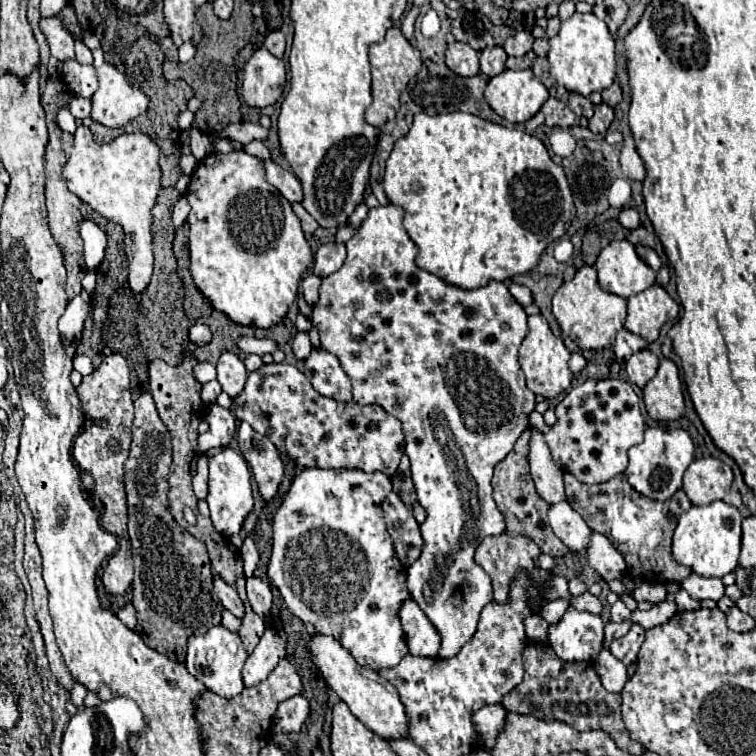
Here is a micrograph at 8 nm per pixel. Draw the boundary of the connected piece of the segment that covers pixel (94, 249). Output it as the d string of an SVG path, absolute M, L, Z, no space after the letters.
M83 219L81 221L81 237L85 241L85 263L93 271L103 261L105 247L107 247L107 235L99 225L95 225L89 219Z

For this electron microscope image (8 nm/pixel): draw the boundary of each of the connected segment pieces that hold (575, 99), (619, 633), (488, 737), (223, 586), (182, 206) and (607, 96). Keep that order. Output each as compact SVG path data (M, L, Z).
M571 92L567 105L569 105L571 111L573 111L575 115L579 115L579 117L586 117L587 119L593 117L593 103L591 103L587 97L579 95L579 93Z
M623 621L623 623L605 623L605 629L603 629L603 635L605 635L605 641L613 641L613 639L619 639L627 633L627 629L631 627L633 621Z
M501 703L485 705L471 715L471 723L477 731L477 739L485 751L491 751L495 747L497 735L505 727L505 719L507 719L507 709Z
M215 575L215 577L213 577L213 589L215 589L215 593L219 595L223 607L229 609L233 615L237 615L237 617L243 619L243 615L245 615L245 607L243 607L243 601L239 599L235 587L229 585L229 583L225 583L219 575Z
M181 195L181 197L177 199L177 203L175 203L175 211L173 211L173 225L175 225L175 229L179 229L179 227L187 221L189 209L191 209L191 207L189 207L185 195Z
M616 80L611 87L604 90L601 93L602 100L604 103L608 104L611 107L615 107L622 100L622 91L619 86L618 81Z

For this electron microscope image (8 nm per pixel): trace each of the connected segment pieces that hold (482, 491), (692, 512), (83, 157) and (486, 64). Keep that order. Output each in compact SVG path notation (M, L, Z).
M385 205L385 207L375 207L369 211L369 217L365 223L355 231L355 235L347 241L347 259L343 267L329 277L321 281L319 287L319 301L313 305L313 315L311 323L317 327L319 337L321 337L321 347L329 353L333 353L343 371L349 375L351 385L353 385L353 401L359 405L381 405L389 415L395 415L403 423L403 435L405 435L405 453L411 461L411 479L413 487L417 491L417 499L421 507L427 513L425 523L421 525L421 535L423 535L423 551L421 557L407 567L407 587L411 591L411 597L417 601L417 605L423 609L423 613L429 617L433 627L441 635L441 647L439 647L439 657L441 659L451 659L459 653L459 649L475 635L477 623L479 623L479 613L483 605L493 601L493 587L489 575L473 561L475 549L479 541L487 535L501 535L505 533L505 519L501 511L497 509L493 497L491 497L491 477L493 477L493 467L505 459L505 455L513 449L519 433L527 429L529 423L529 413L535 409L535 395L527 389L525 385L525 375L521 371L519 359L517 359L517 349L521 341L525 339L529 325L527 325L527 313L523 307L515 301L515 297L509 293L507 285L501 281L491 281L487 287L481 289L461 289L457 285L451 285L443 279L439 279L433 273L427 273L415 265L415 255L417 255L417 245L409 239L407 231L403 229L403 209L397 205Z
M713 501L709 505L693 505L679 517L673 533L673 557L701 577L723 577L737 567L741 549L741 513L737 507L725 501Z
M79 125L71 157L63 167L63 177L73 195L95 209L105 219L121 225L125 231L125 257L129 265L129 287L143 293L153 273L153 237L151 237L151 209L161 191L159 147L145 133L123 133L111 143L99 145L89 127Z
M489 47L481 51L481 75L485 77L495 77L501 71L505 71L505 59L507 53L503 51L503 47Z

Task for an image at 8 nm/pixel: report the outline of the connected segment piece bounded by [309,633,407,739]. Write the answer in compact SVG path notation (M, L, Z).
M313 633L309 641L309 651L311 651L311 661L313 667L323 675L325 683L329 689L333 689L349 707L349 711L373 733L377 733L381 739L391 739L391 737L407 737L407 717L403 703L399 701L397 689L379 673L361 667L353 655L333 637Z

